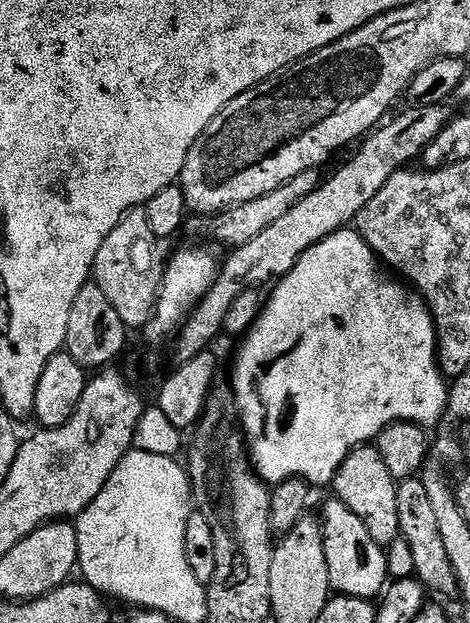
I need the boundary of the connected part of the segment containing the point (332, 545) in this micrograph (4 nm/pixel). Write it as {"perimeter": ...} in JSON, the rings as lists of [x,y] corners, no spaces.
{"perimeter":[[[336,500],[327,502],[324,503],[326,506],[323,529],[330,587],[338,595],[346,594],[356,598],[373,600],[384,595],[391,578],[386,547],[375,544],[375,540],[371,540],[371,532],[367,532],[363,520],[359,520],[359,516],[355,516],[355,512],[347,508],[347,504]]]}

